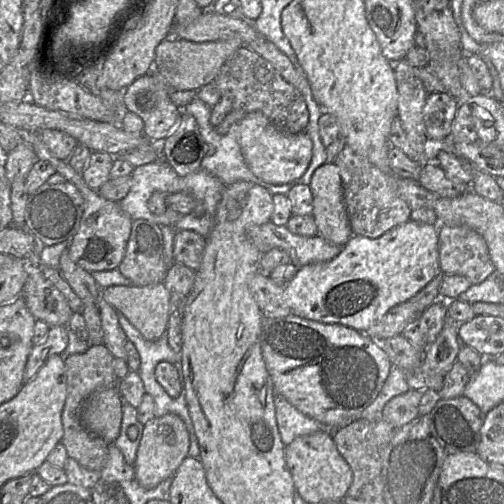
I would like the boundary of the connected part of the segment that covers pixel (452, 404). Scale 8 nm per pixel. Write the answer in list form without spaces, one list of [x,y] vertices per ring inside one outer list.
[[[467,397],[440,399],[429,413],[430,431],[447,454],[476,453],[484,416]]]

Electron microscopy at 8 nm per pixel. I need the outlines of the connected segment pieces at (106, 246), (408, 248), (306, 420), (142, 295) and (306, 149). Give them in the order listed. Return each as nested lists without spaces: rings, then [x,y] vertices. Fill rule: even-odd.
[[[30,132],[31,146],[38,160],[49,162],[57,174],[73,183],[83,198],[83,214],[79,229],[69,246],[69,257],[78,266],[89,273],[117,269],[121,264],[127,242],[131,234],[132,219],[121,209],[118,202],[110,201],[92,190],[84,181],[83,175],[77,173],[68,161],[53,156],[43,143],[40,132]]]
[[[410,219],[378,238],[353,235],[335,258],[300,267],[293,279],[284,285],[274,283],[259,271],[250,282],[250,290],[262,311],[286,307],[292,314],[305,319],[341,324],[365,333],[391,308],[410,300],[440,273],[439,226]]]
[[[275,395],[275,416],[284,446],[287,446],[299,436],[320,431],[331,433],[334,431],[323,423],[301,413],[281,395]]]
[[[164,283],[134,286],[118,285],[102,289],[102,296],[148,341],[159,339],[168,327],[170,294]]]
[[[260,111],[247,113],[239,122],[239,144],[252,173],[272,185],[288,184],[301,178],[313,155],[312,140],[305,131],[297,134],[285,133],[275,127]]]

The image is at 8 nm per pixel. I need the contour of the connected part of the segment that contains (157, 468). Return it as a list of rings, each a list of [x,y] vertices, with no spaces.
[[[168,413],[147,422],[133,465],[139,485],[145,489],[153,489],[163,480],[173,477],[182,461],[188,456],[189,445],[188,430],[178,415]]]

